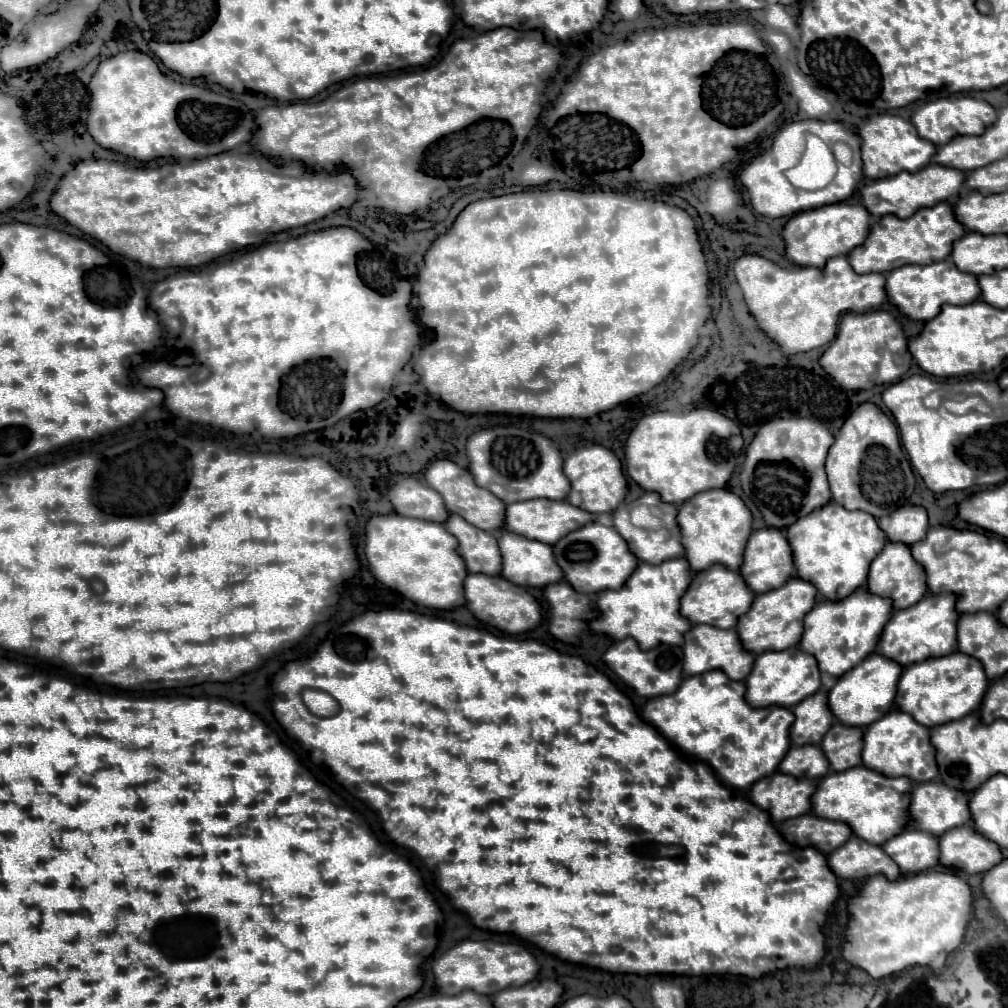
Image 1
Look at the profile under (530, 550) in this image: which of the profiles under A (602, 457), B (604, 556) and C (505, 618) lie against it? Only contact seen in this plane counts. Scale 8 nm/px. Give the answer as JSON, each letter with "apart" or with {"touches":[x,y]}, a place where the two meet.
{"A":"apart","B":{"touches":[557,562]},"C":{"touches":[513,583]}}

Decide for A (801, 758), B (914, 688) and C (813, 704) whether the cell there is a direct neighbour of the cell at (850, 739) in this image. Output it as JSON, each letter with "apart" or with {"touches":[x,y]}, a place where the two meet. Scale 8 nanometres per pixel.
{"A":{"touches":[826,756]},"B":"apart","C":{"touches":[827,731]}}

